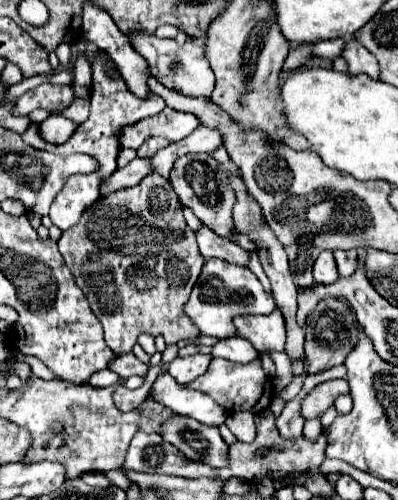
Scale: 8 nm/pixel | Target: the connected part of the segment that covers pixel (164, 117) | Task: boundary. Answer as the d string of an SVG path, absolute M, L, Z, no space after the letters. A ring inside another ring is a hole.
M165 107L159 115L145 117L143 121L131 125L131 129L125 127L121 131L121 139L123 139L121 145L139 149L143 141L149 137L165 137L169 141L181 141L193 129L197 129L197 125L199 125L199 119L195 115Z

